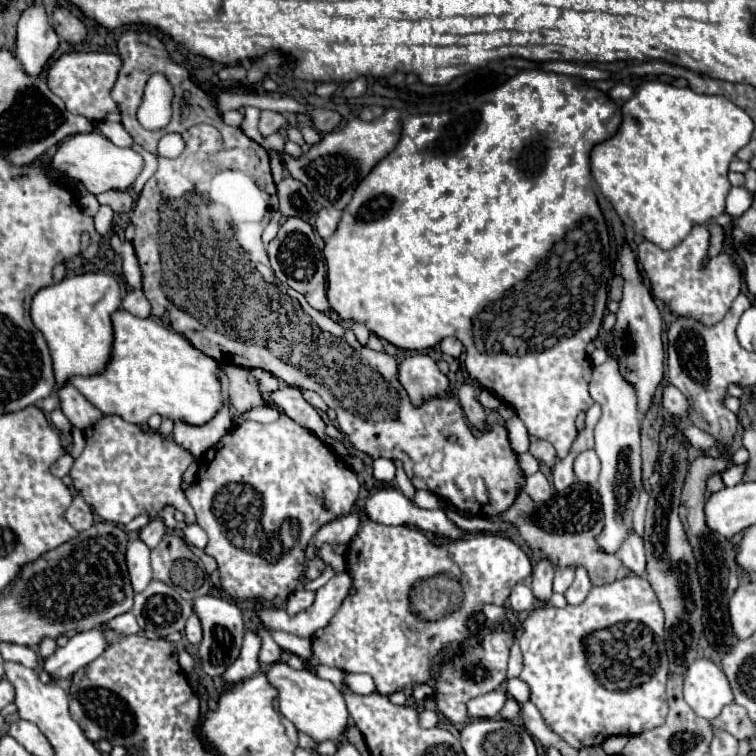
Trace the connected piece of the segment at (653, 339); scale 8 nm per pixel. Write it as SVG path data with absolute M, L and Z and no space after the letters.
M624 242L622 252L618 256L622 266L622 278L624 278L624 296L620 300L620 310L616 312L616 326L610 334L610 352L620 356L620 370L624 378L634 384L638 394L638 408L642 412L648 410L656 386L662 380L664 374L664 348L662 348L662 314L656 308L654 296L650 294L648 286L644 284L642 272L636 262L634 250Z

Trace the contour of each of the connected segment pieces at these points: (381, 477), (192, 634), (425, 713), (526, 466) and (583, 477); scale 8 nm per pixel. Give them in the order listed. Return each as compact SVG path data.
M374 458L372 460L372 470L374 470L374 486L376 488L392 484L394 478L396 478L396 466L388 458Z
M192 614L186 622L186 638L190 644L200 644L200 640L202 640L202 624L196 614Z
M420 710L420 718L418 724L422 728L434 728L438 724L438 714L434 710Z
M524 452L524 454L520 454L518 456L518 462L520 462L520 468L522 468L522 472L526 474L526 476L530 476L530 474L534 474L536 470L538 470L538 460L530 454L530 452Z
M586 450L586 452L576 456L574 474L576 474L576 478L580 482L584 482L584 484L596 482L598 480L598 472L600 472L600 460L598 460L594 450Z

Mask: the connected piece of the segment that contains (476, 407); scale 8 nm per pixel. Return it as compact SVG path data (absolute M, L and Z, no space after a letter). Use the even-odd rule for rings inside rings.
M462 384L462 386L458 388L458 400L460 400L460 406L462 406L464 414L468 416L468 420L470 420L476 428L482 428L482 426L484 426L484 420L486 420L486 412L484 412L482 404L480 404L478 398L476 398L474 386L472 386L472 384Z

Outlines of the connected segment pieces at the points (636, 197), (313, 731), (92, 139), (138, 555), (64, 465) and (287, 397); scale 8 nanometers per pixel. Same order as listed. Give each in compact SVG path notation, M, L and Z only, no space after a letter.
M646 80L642 82L636 90L634 90L634 96L630 100L626 100L622 104L622 122L616 130L614 136L610 136L608 140L596 144L592 148L592 154L590 154L590 166L592 166L592 176L600 188L600 192L606 196L606 200L614 206L616 214L620 216L620 220L626 224L626 226L632 226L638 234L642 234L646 240L658 244L660 248L664 250L670 250L674 246L678 246L690 232L690 228L694 224L706 224L710 222L712 218L720 216L724 212L724 202L726 202L726 196L728 196L728 190L730 190L730 182L728 182L728 164L730 160L734 158L734 154L748 144L750 140L750 134L752 134L752 118L742 110L738 108L736 104L732 104L728 98L724 96L702 96L702 94L696 94L692 92L690 88L676 88L672 84L664 84L660 80Z
M274 662L266 672L268 682L278 690L280 712L314 742L338 740L348 726L348 708L342 692L328 680L318 678L310 670L294 670L284 662Z
M88 132L88 134L74 134L62 140L56 148L56 154L50 158L50 168L58 170L60 174L82 182L88 192L100 194L106 190L128 190L136 176L142 170L142 156L134 152L132 148L118 148L114 146L106 136L100 132Z
M140 538L128 544L126 566L128 566L134 592L142 592L152 580L152 568L148 566L148 546Z
M64 454L62 458L58 458L52 466L50 466L50 472L56 476L56 478L64 478L68 472L70 472L70 468L72 468L72 456L70 454Z
M278 388L272 394L272 402L282 408L294 422L316 434L320 440L326 438L324 434L324 422L318 416L318 412L302 398L302 392L298 388Z

